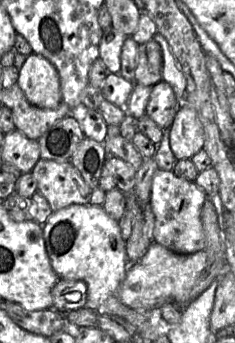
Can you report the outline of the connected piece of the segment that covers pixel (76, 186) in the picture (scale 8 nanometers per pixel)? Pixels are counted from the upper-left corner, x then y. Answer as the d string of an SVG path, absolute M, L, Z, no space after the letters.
M40 157L31 172L37 181L37 192L46 198L53 212L72 204L90 202L92 189L70 161L56 161Z

